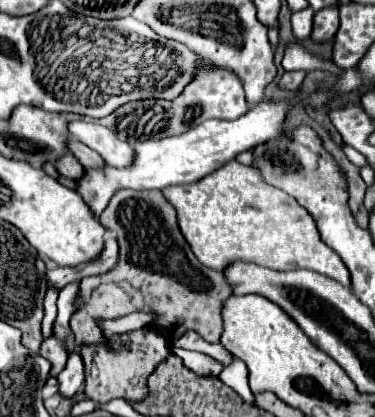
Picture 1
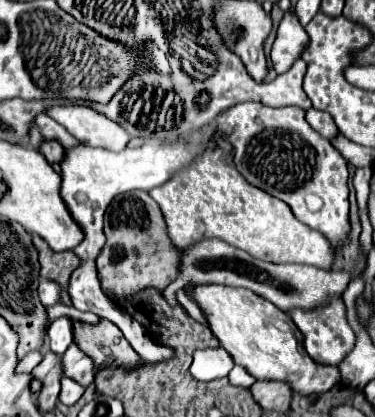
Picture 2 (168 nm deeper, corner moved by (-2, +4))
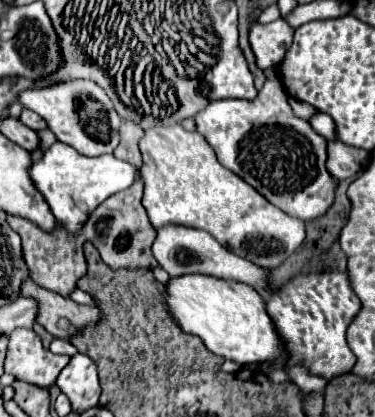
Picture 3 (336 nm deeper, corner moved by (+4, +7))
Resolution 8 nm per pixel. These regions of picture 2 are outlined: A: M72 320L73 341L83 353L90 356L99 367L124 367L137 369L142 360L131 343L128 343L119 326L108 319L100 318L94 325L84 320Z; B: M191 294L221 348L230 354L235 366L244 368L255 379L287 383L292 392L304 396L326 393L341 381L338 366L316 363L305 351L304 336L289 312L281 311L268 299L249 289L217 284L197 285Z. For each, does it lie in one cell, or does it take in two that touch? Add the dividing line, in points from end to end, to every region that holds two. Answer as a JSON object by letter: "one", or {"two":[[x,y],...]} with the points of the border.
{"A":"one","B":"one"}

